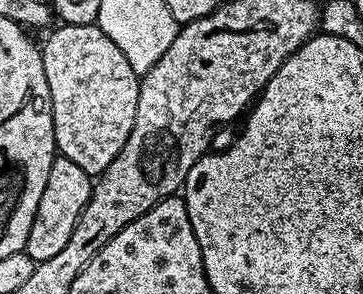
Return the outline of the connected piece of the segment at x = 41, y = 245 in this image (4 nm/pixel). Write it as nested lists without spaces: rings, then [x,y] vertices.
[[[55,156],[48,171],[48,183],[44,183],[44,195],[40,195],[40,207],[36,207],[36,215],[32,219],[32,231],[28,231],[24,253],[31,257],[31,262],[52,259],[52,255],[57,255],[64,248],[64,243],[72,239],[72,231],[88,203],[91,188],[91,174],[76,167],[72,159]]]

